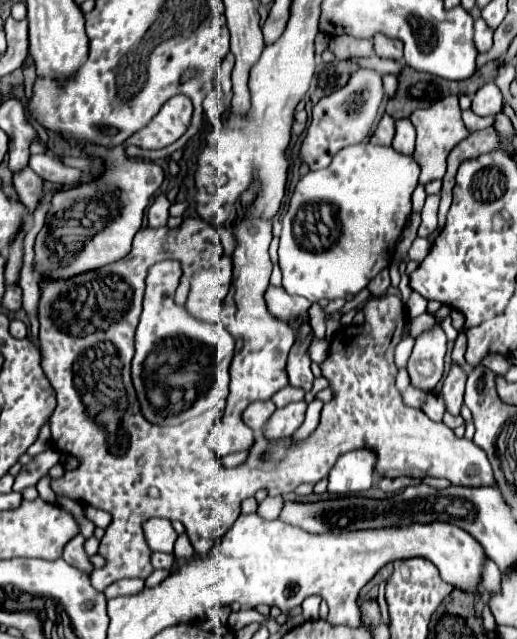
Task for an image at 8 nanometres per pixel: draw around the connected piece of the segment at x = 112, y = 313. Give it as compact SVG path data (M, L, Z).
M184 218L184 222L178 226L178 228L174 228L174 230L170 230L168 226L164 226L164 228L142 228L142 230L138 230L138 234L134 236L134 244L132 244L132 252L130 252L130 256L126 256L126 260L120 260L120 262L114 262L114 264L108 264L106 268L102 268L100 272L86 272L86 274L82 274L82 276L76 276L76 280L62 280L62 282L40 282L40 286L42 286L42 296L40 296L40 304L38 304L38 322L40 322L40 344L42 344L42 354L44 354L44 360L42 360L42 370L44 370L44 374L46 374L46 378L50 380L50 384L52 384L52 388L56 390L56 396L58 396L58 406L56 406L56 410L54 410L54 414L52 414L52 442L54 442L54 448L58 450L58 452L64 452L64 454L74 454L74 456L78 456L80 458L80 466L76 468L76 470L72 470L72 472L66 472L62 478L52 478L52 482L50 482L50 488L56 492L56 496L66 496L66 498L72 498L72 500L76 500L76 502L82 502L82 504L86 504L86 506L94 506L94 508L100 508L100 510L104 510L104 512L110 512L112 514L112 524L106 528L106 536L104 536L104 546L100 546L100 550L98 550L98 554L106 560L106 566L104 568L98 568L98 570L94 570L92 574L90 574L90 582L92 582L92 586L96 588L96 590L104 590L106 586L110 586L112 582L116 582L116 580L122 580L122 578L148 578L148 574L154 570L152 568L152 564L150 564L150 548L148 548L148 544L146 544L146 538L144 538L144 532L142 532L142 522L146 522L148 518L154 518L154 516L158 516L158 518L168 518L168 520L180 520L182 524L184 524L184 528L186 528L186 532L188 532L188 538L190 538L190 544L194 546L194 550L196 550L196 554L202 554L202 552L210 552L210 548L214 546L214 540L218 540L218 538L222 538L226 532L228 532L228 528L234 524L234 520L240 516L240 502L244 500L244 498L250 498L250 496L254 496L258 490L268 490L268 496L284 496L284 494L290 494L290 492L294 492L300 484L304 484L304 482L312 482L312 484L316 484L318 480L322 480L324 476L328 476L328 472L330 472L330 468L334 466L334 460L338 460L338 456L342 456L342 452L350 452L350 450L354 450L354 448L364 448L364 446L368 446L368 448L374 448L376 452L378 452L378 468L376 468L376 478L378 476L388 476L388 478L396 478L396 476L412 476L412 478L424 478L424 476L436 476L436 478L446 478L446 480L450 480L452 484L456 484L456 486L486 486L486 484L492 484L494 486L494 476L492 476L492 468L490 468L490 462L488 462L488 458L486 458L486 452L482 450L482 448L478 448L474 442L470 442L470 440L466 440L466 438L456 438L454 434L452 434L452 430L448 428L448 426L444 426L442 422L432 422L422 410L418 410L418 408L408 408L406 404L404 404L404 400L402 400L402 394L398 392L398 388L394 386L394 376L396 376L396 372L398 372L398 368L394 366L394 346L400 342L400 338L402 338L402 330L404 330L404 326L406 324L410 324L410 334L412 336L418 336L418 332L424 332L424 328L430 328L430 320L432 320L432 316L430 314L422 314L422 316L418 316L418 318L414 318L414 320L410 320L408 322L408 318L406 318L406 312L404 312L404 306L402 306L402 302L400 302L400 298L398 296L394 296L394 294L386 294L386 296L378 296L378 298L370 298L368 302L366 302L366 306L364 306L364 314L366 314L366 322L362 324L362 326L346 326L346 328L340 328L336 334L334 334L334 340L330 342L330 356L326 358L326 362L320 366L322 368L322 374L330 380L330 388L334 390L334 398L328 402L328 404L324 404L324 408L322 408L322 414L320 414L320 424L318 424L318 428L306 438L306 440L298 440L298 442L294 442L290 448L274 448L274 442L272 440L266 440L262 434L258 434L256 436L256 440L254 440L254 444L252 444L252 448L248 450L248 458L246 458L246 462L242 464L242 466L236 466L236 468L224 468L220 462L218 462L218 458L215 456L214 452L212 452L208 445L206 445L206 434L208 434L208 430L210 430L210 426L212 426L212 422L218 418L218 412L216 410L210 410L210 412L204 412L202 416L196 416L196 418L190 418L190 420L186 420L186 422L182 422L182 424L176 424L176 426L158 426L158 424L150 424L142 414L140 414L140 408L138 408L138 400L136 400L136 392L134 392L134 386L132 386L132 380L130 380L130 362L132 362L132 356L134 356L134 330L136 330L136 324L138 324L138 316L140 316L140 308L142 308L142 296L144 296L144 278L146 278L146 272L148 272L148 268L154 264L154 262L160 262L160 260L168 260L168 258L172 258L172 260L180 260L180 264L182 264L182 270L184 270L184 274L182 274L182 280L179 282L179 286L176 289L174 295L174 301L177 305L184 306L188 298L188 292L190 292L190 280L192 280L192 276L194 274L200 274L200 270L208 270L208 268L212 268L212 266L218 266L218 262L226 256L224 252L224 248L221 244L220 236L218 233L217 228L223 227L214 227L211 224L206 224L204 220L200 220L200 218Z

